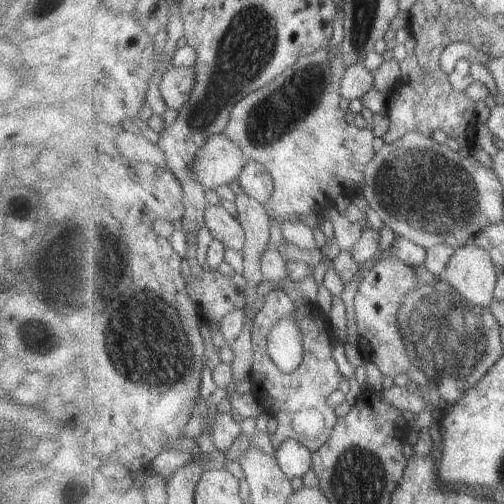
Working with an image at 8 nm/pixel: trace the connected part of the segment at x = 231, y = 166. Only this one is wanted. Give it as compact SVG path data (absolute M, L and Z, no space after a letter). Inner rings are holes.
M219 134L199 150L193 170L206 190L220 191L238 180L247 163L243 149L233 139Z

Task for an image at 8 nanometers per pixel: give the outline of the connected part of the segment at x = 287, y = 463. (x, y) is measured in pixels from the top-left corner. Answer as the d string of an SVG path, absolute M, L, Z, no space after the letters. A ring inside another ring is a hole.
M290 439L275 448L281 470L290 478L301 478L312 469L314 453L302 442Z

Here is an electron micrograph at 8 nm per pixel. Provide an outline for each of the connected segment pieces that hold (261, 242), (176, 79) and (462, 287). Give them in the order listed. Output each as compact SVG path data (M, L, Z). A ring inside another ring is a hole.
M243 190L233 199L238 206L237 218L246 234L246 243L242 248L243 275L248 282L246 304L250 306L248 321L250 322L250 330L253 332L252 324L259 312L255 310L255 300L258 296L257 286L265 281L263 274L261 274L261 256L269 244L271 216L269 209L262 202L252 199Z
M169 65L159 84L160 94L167 108L180 111L190 100L195 81L197 81L197 74L194 66Z
M470 245L456 249L447 268L440 274L475 310L488 307L498 284L498 269L484 248Z

